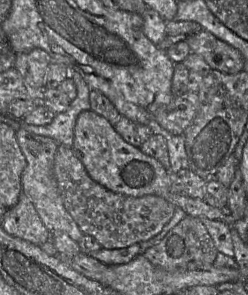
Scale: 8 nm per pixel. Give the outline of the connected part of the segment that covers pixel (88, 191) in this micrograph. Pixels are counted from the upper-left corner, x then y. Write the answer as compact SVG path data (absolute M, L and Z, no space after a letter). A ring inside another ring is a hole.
M58 147L53 171L65 209L80 231L92 236L105 249L126 248L147 241L159 234L174 215L176 207L162 197L132 197L104 188L91 179L71 147Z

